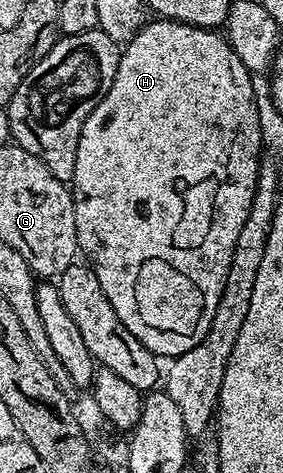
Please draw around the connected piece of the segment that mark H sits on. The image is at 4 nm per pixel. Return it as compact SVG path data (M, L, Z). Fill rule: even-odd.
M157 17L152 21L146 22L135 38L124 44L115 81L111 81L111 89L107 89L107 93L99 101L99 105L95 105L91 117L87 117L83 125L71 190L80 254L86 255L84 258L88 266L92 267L95 277L99 277L99 285L103 293L107 293L111 309L119 313L119 321L123 321L123 325L127 325L127 329L135 333L137 340L147 350L158 357L176 357L199 345L207 329L211 329L211 317L215 317L215 305L219 305L219 297L227 281L227 269L231 265L231 253L235 253L235 241L239 241L243 221L247 221L247 213L251 213L263 146L259 111L252 92L253 75L236 55L226 36L207 27L193 27L190 23L181 23L178 19Z

